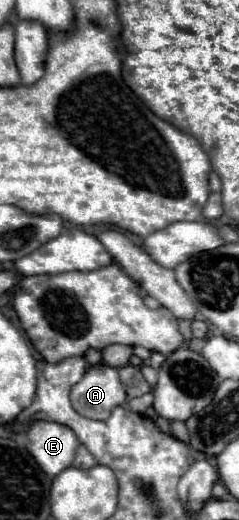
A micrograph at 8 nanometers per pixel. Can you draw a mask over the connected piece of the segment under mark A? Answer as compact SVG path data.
M106 363L88 367L84 377L70 389L72 407L88 419L108 419L114 407L126 401L118 369Z

